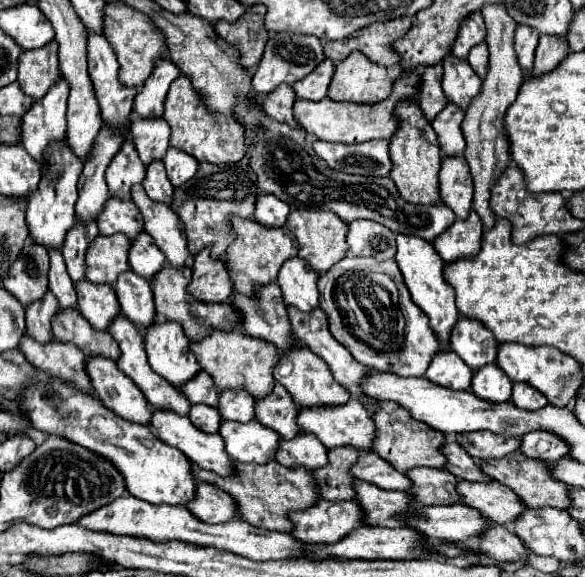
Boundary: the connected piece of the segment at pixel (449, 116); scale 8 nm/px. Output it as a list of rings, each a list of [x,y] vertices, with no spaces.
[[[448,104],[432,122],[432,128],[438,134],[438,142],[444,156],[458,156],[460,152],[464,152],[466,142],[460,128],[462,120],[464,120],[464,112],[458,106]]]

